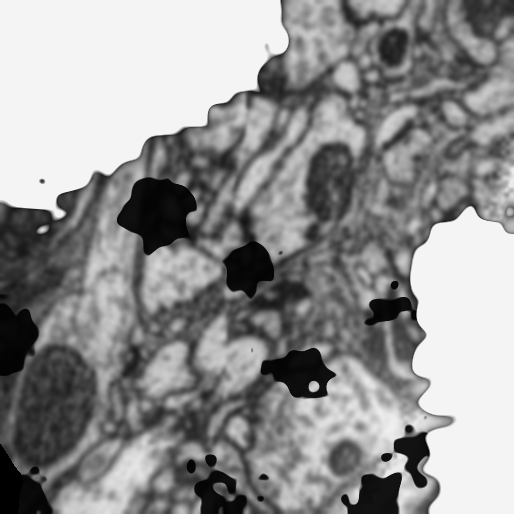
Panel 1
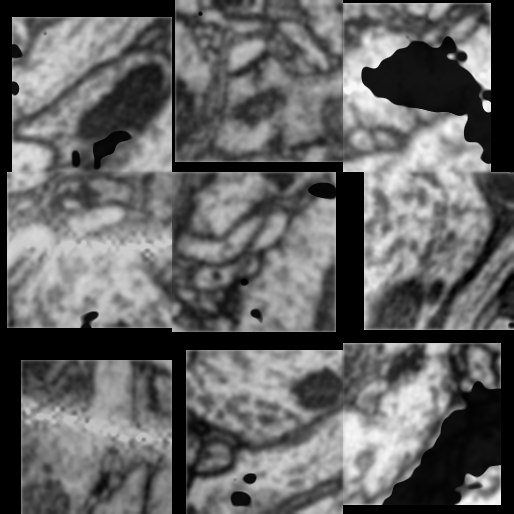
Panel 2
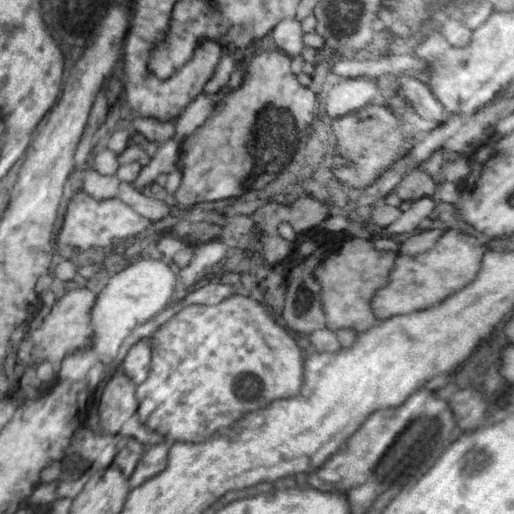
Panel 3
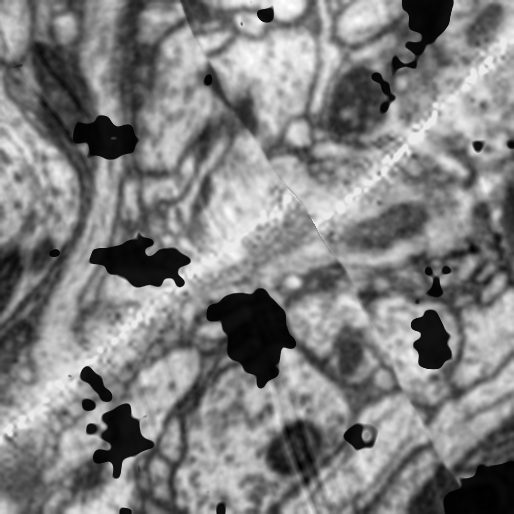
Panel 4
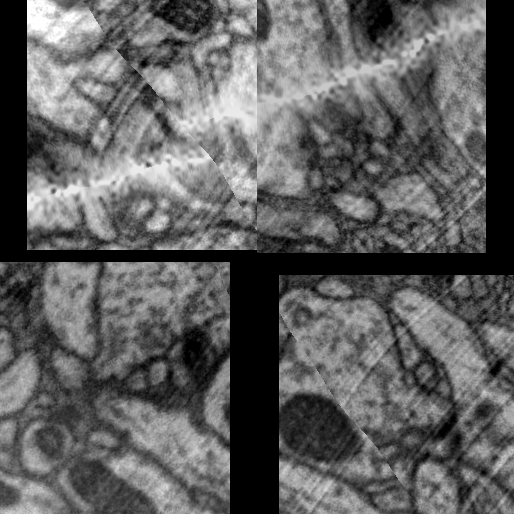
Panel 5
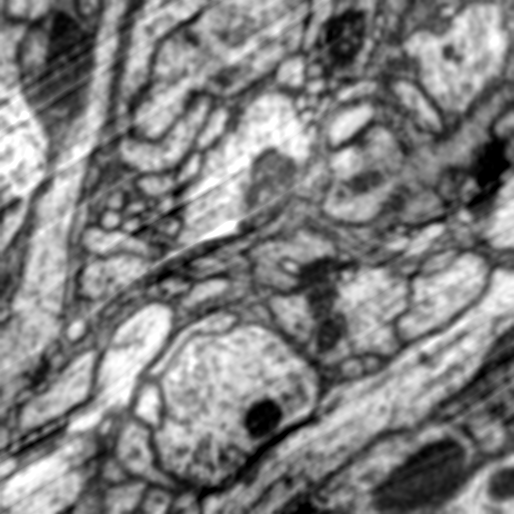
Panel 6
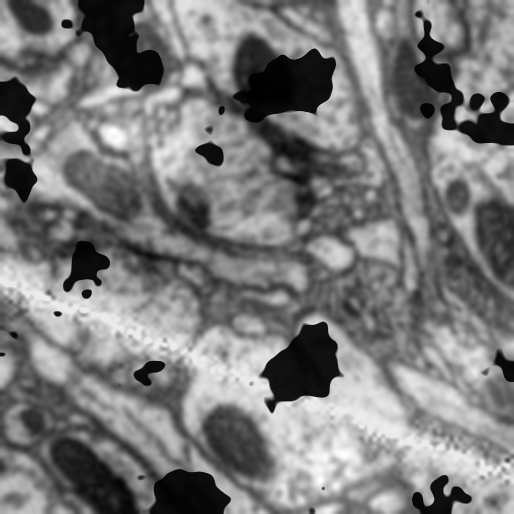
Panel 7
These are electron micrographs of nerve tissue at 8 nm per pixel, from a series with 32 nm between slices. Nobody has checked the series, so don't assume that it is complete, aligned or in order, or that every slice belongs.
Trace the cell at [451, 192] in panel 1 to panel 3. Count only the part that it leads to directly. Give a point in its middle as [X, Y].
[416, 184]

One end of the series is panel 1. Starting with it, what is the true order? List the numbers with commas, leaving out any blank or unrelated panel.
1, 3, 6, 2, 4, 7, 5

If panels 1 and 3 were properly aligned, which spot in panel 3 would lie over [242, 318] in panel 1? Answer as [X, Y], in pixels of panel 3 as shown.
[157, 240]

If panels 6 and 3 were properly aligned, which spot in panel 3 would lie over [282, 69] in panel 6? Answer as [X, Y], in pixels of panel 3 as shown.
[278, 33]

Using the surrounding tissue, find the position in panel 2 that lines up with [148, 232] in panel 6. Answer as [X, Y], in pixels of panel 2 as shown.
[194, 323]

